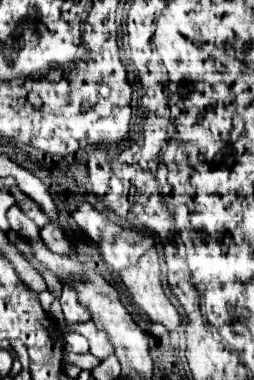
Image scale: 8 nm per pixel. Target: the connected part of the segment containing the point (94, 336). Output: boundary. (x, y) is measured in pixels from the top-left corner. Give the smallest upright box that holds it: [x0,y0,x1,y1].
[70,321,114,359]

